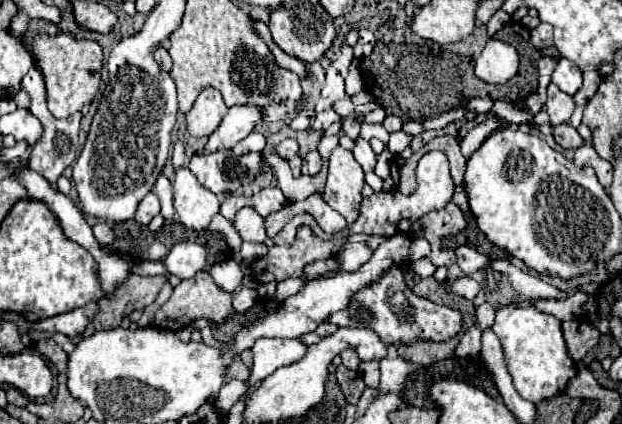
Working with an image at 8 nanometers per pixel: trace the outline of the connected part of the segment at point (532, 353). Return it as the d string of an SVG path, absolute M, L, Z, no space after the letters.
M508 305L496 313L496 323L492 329L504 347L504 357L514 387L524 399L538 403L564 391L568 379L576 373L576 365L568 357L560 321L554 315L546 315L536 309L516 309Z

